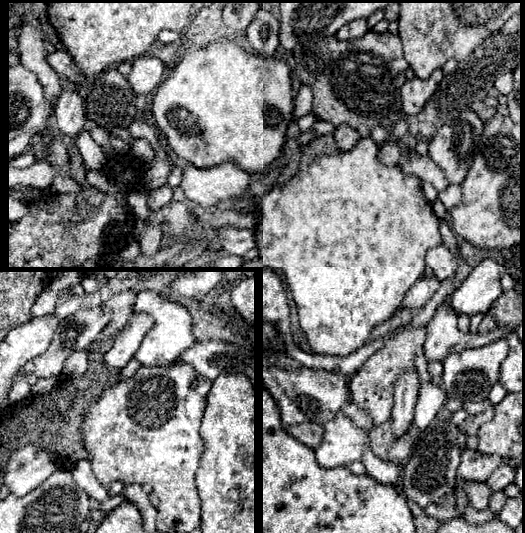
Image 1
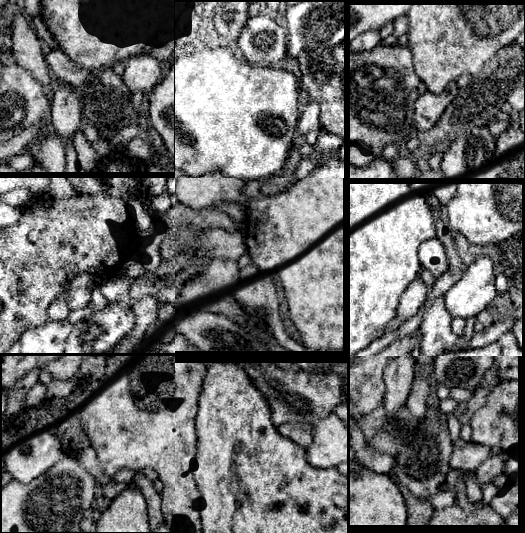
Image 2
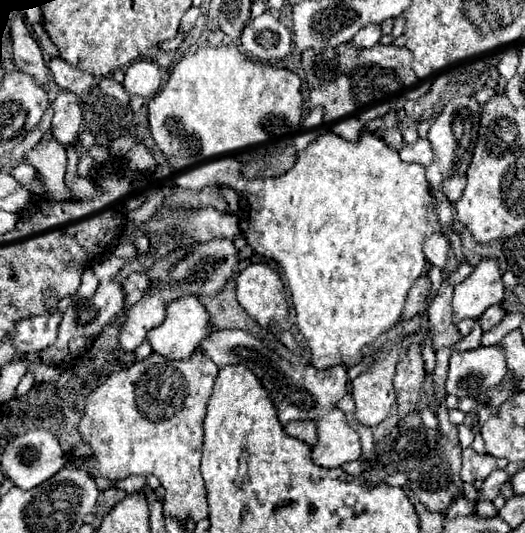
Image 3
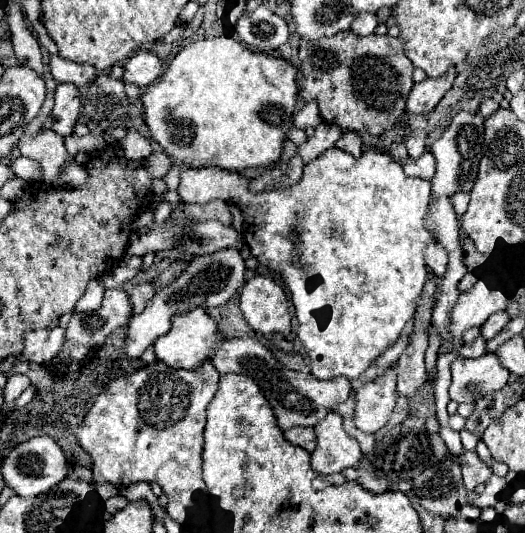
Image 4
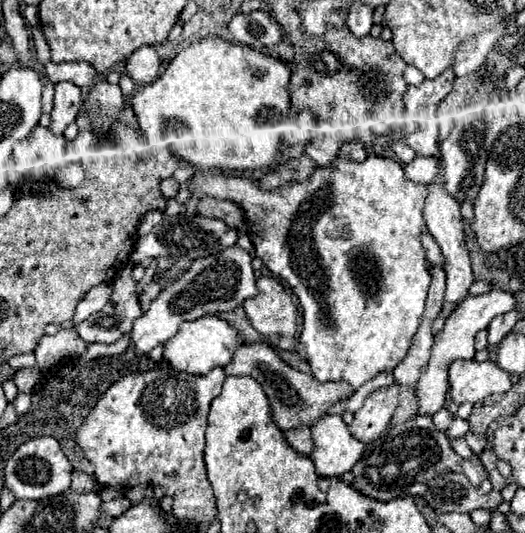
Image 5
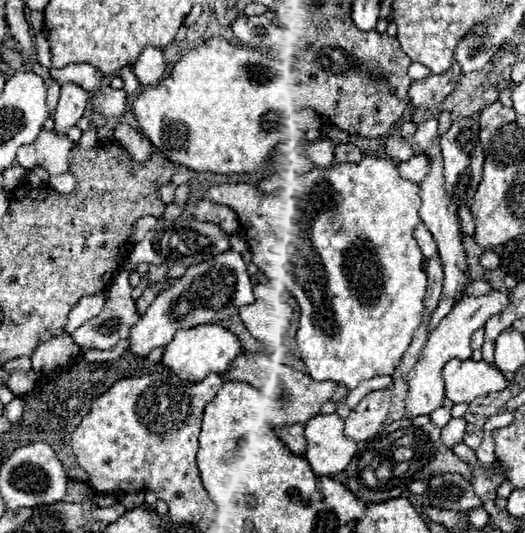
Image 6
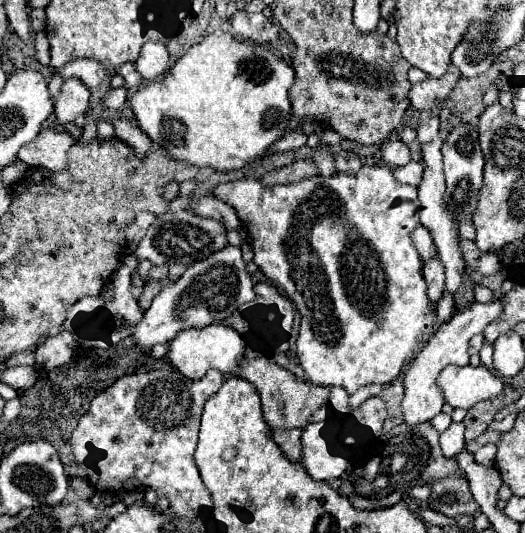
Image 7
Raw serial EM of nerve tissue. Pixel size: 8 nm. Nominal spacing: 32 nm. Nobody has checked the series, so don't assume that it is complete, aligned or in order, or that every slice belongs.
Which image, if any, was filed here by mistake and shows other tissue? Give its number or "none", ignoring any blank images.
none

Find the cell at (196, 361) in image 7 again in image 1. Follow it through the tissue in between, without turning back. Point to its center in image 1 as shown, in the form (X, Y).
(172, 331)

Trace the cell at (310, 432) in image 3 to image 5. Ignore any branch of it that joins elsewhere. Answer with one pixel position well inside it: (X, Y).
(300, 439)

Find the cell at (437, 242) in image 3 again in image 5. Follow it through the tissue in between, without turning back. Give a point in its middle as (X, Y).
(434, 256)

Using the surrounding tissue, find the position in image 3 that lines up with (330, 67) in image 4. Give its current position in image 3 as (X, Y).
(334, 78)

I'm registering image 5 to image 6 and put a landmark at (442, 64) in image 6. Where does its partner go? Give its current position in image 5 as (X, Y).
(437, 69)

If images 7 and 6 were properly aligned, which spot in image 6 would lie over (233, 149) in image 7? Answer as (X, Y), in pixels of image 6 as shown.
(232, 153)

